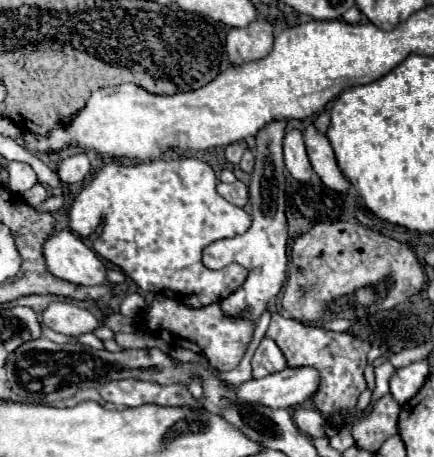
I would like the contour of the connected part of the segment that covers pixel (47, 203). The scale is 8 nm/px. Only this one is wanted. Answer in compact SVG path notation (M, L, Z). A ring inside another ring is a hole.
M51 196L40 205L34 206L38 211L56 212L59 211L64 205L63 196Z

